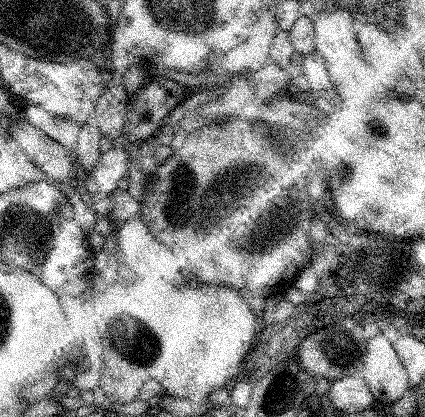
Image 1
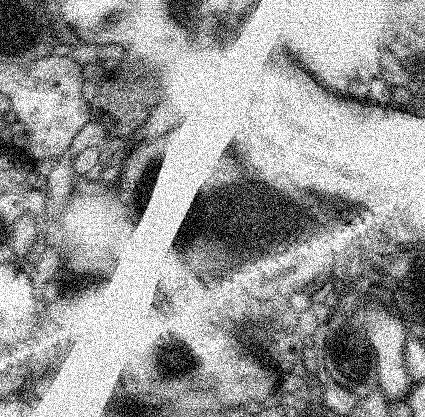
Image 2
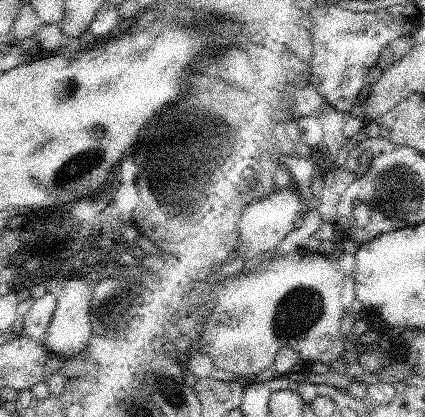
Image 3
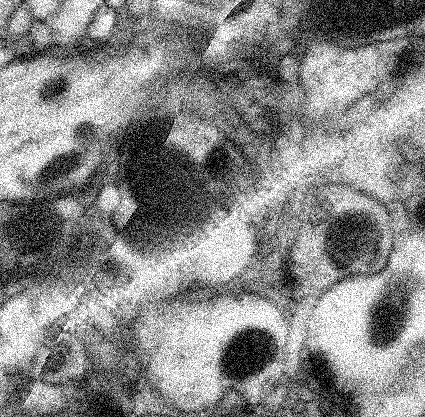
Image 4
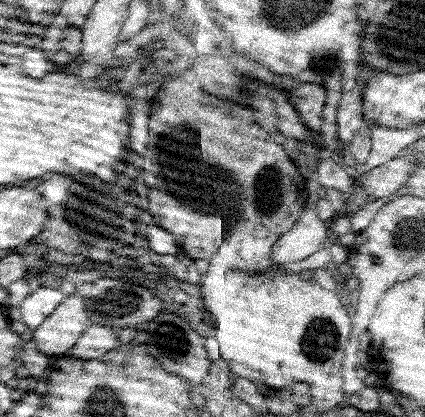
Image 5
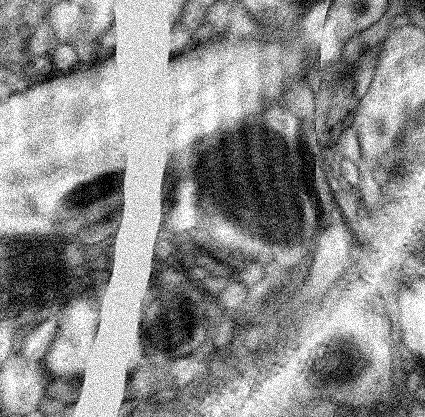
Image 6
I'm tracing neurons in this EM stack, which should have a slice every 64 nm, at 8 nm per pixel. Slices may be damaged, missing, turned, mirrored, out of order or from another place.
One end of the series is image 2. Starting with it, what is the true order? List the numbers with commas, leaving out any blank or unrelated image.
2, 6, 3, 4, 1, 5

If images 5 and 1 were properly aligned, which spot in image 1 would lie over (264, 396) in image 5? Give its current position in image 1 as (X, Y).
(190, 400)

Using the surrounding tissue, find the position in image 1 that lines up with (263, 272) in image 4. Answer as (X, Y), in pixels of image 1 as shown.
(114, 272)

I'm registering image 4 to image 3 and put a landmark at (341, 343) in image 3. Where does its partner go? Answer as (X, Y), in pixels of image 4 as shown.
(284, 388)

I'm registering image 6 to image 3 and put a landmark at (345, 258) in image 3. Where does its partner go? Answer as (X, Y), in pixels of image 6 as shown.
(388, 302)

